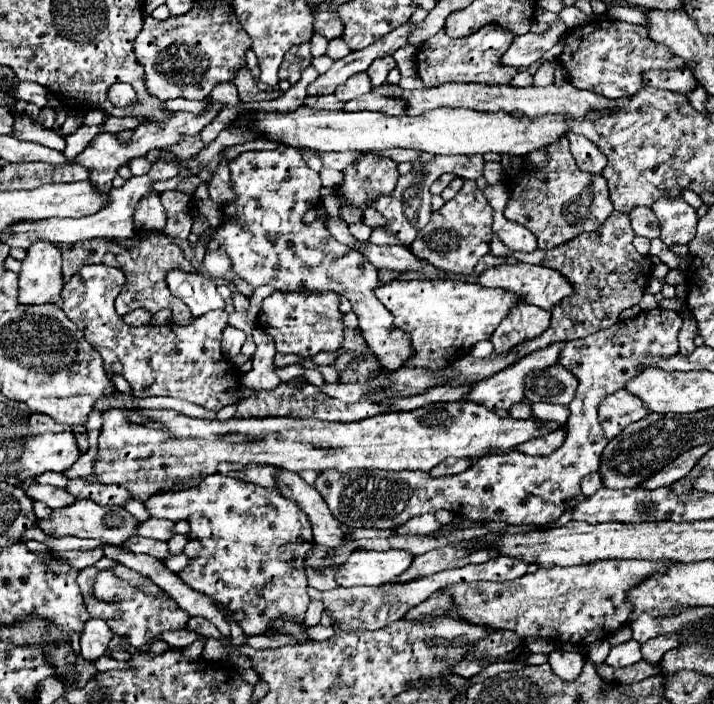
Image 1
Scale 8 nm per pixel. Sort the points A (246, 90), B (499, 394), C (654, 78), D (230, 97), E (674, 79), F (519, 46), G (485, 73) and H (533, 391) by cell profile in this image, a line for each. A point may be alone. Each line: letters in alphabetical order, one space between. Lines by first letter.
A
B
C E
D
F
G
H

